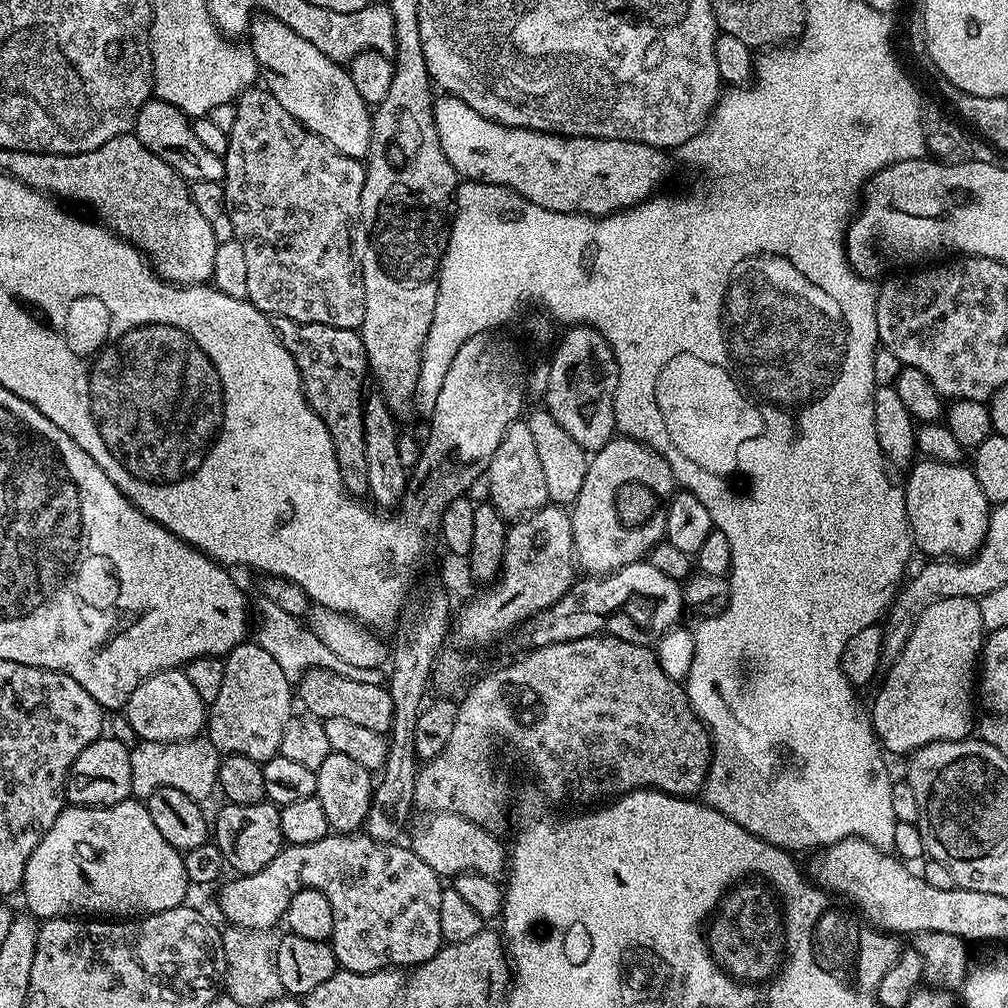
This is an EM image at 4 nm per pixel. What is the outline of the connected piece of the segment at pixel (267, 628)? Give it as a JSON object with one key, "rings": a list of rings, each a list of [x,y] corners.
{"rings":[[[261,597],[258,602],[260,624],[256,642],[273,655],[275,662],[282,669],[282,674],[285,674],[288,680],[298,682],[310,669],[328,669],[332,673],[342,674],[343,677],[352,682],[371,685],[385,685],[387,683],[388,672],[385,667],[362,667],[347,664],[338,654],[332,653],[331,649],[323,645],[322,640],[318,638],[313,629],[306,626],[304,628],[301,619],[287,614],[275,602],[266,598]]]}

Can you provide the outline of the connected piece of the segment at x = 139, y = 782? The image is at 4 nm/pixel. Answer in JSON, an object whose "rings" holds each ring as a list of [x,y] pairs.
{"rings":[[[207,738],[191,740],[171,740],[170,742],[154,742],[140,740],[130,748],[130,774],[132,775],[132,796],[146,798],[159,788],[182,790],[190,798],[201,802],[213,791],[217,791],[218,770],[222,754]]]}

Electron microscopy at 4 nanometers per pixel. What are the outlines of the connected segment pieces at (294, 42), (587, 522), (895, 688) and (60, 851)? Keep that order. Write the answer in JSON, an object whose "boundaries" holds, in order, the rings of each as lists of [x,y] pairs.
{"boundaries":[[[[260,14],[248,25],[246,44],[262,73],[263,87],[306,130],[318,134],[334,150],[350,158],[367,157],[372,137],[372,112],[351,82],[349,69],[335,64],[318,46],[306,42],[302,34],[294,34],[286,22]]],[[[620,434],[606,442],[606,446],[595,449],[594,455],[588,461],[582,490],[570,505],[574,534],[572,551],[576,553],[579,571],[590,576],[606,576],[622,566],[630,566],[634,562],[644,560],[652,548],[665,539],[668,501],[672,499],[677,488],[676,479],[672,477],[666,458],[662,458],[639,440],[632,440],[629,436]]],[[[955,596],[954,598],[946,598],[934,602],[926,611],[918,618],[918,622],[914,626],[914,630],[910,634],[910,642],[906,642],[906,650],[896,659],[894,663],[887,669],[888,677],[884,680],[884,685],[880,688],[880,693],[876,696],[876,701],[870,707],[870,719],[872,721],[872,730],[876,733],[876,739],[880,741],[885,753],[892,754],[897,752],[901,758],[907,757],[909,754],[918,751],[922,746],[933,744],[934,742],[942,742],[943,740],[962,740],[969,735],[968,732],[974,728],[974,673],[978,668],[978,661],[982,656],[984,647],[984,638],[986,629],[982,622],[982,614],[980,613],[980,604],[971,596]]],[[[129,798],[105,808],[65,806],[54,826],[46,830],[42,842],[26,862],[22,897],[33,917],[41,921],[55,916],[91,914],[96,918],[139,918],[150,912],[161,912],[181,907],[188,896],[190,885],[180,849],[170,846],[162,833],[154,827],[147,803]]]]}

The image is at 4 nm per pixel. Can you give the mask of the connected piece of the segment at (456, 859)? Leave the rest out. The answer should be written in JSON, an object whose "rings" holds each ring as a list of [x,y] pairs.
{"rings":[[[454,812],[431,813],[413,821],[408,834],[408,846],[442,878],[476,872],[496,880],[505,873],[508,854],[505,845],[503,848],[499,840],[488,831],[487,827]]]}

